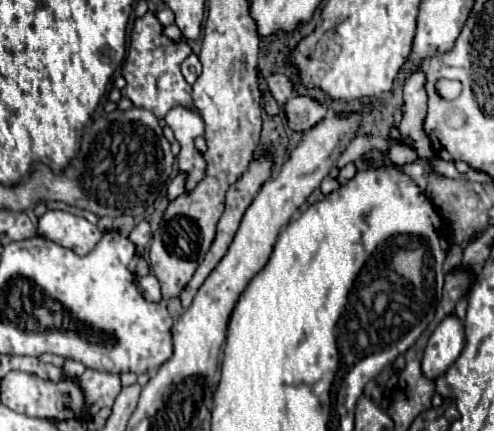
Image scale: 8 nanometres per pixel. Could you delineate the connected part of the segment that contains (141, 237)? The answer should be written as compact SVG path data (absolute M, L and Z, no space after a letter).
M140 220L136 226L134 226L134 230L130 232L130 236L128 236L136 246L146 246L148 242L150 242L150 238L152 238L152 232L150 232L150 224L146 222L146 220Z

